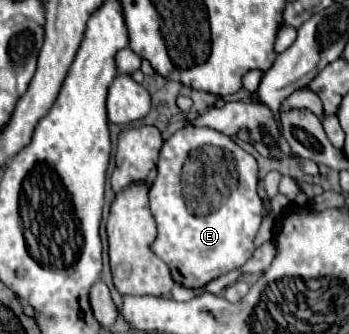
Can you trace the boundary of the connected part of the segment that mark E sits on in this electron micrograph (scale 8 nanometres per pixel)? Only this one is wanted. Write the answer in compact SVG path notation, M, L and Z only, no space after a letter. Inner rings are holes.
M183 127L161 147L157 179L149 189L149 207L159 231L151 245L153 253L169 265L175 283L191 289L205 287L231 269L239 269L253 255L253 239L263 219L263 201L257 195L257 161L219 131ZM219 169L237 177L225 181ZM239 181L241 197L231 197Z

